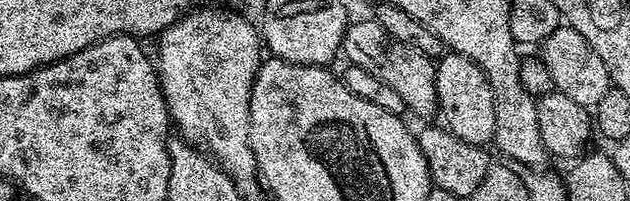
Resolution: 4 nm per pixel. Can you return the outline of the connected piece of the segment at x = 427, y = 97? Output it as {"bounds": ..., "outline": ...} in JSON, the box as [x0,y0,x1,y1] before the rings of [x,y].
{"bounds":[341,18,438,115],"outline":[[[377,18],[362,19],[359,23],[351,22],[344,33],[341,54],[344,59],[346,55],[345,62],[349,66],[368,69],[368,73],[372,73],[372,77],[380,77],[384,85],[392,85],[392,89],[400,93],[407,112],[430,115],[438,111],[435,60],[420,53],[420,49],[405,47],[400,41],[388,37]]]}

